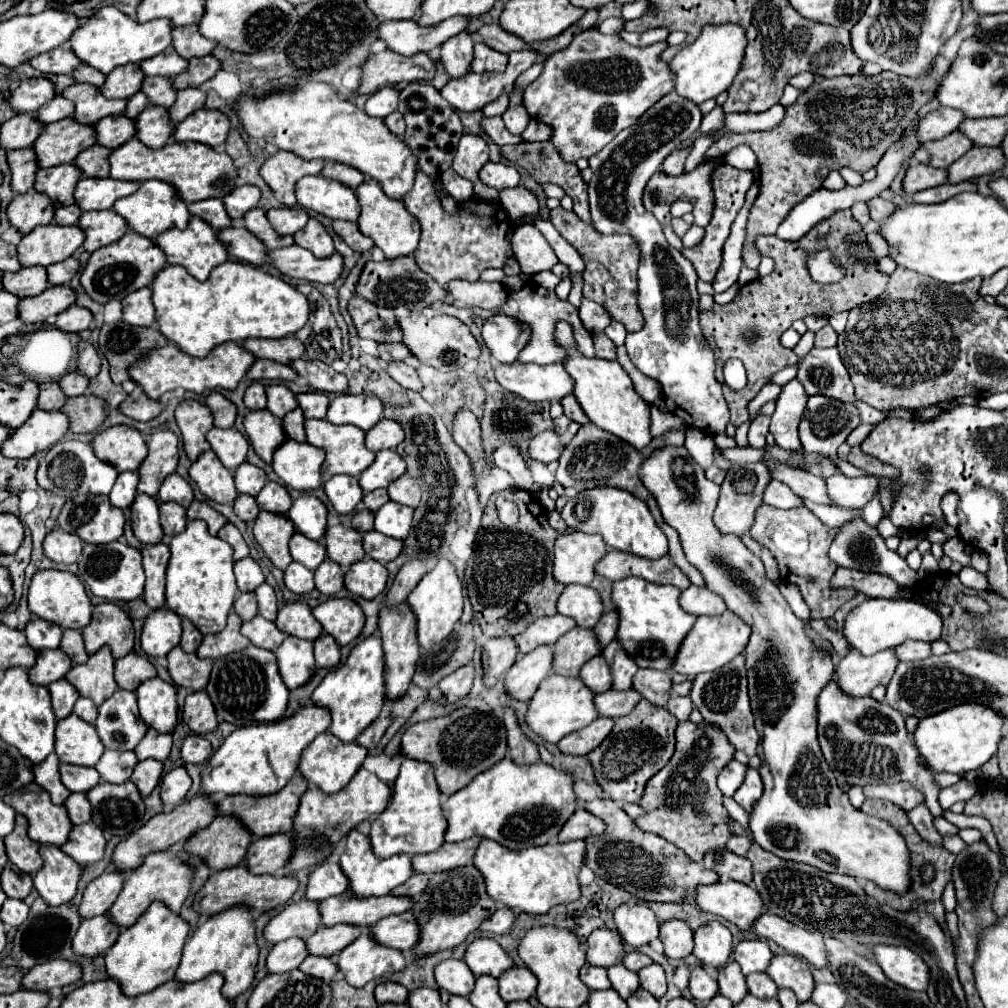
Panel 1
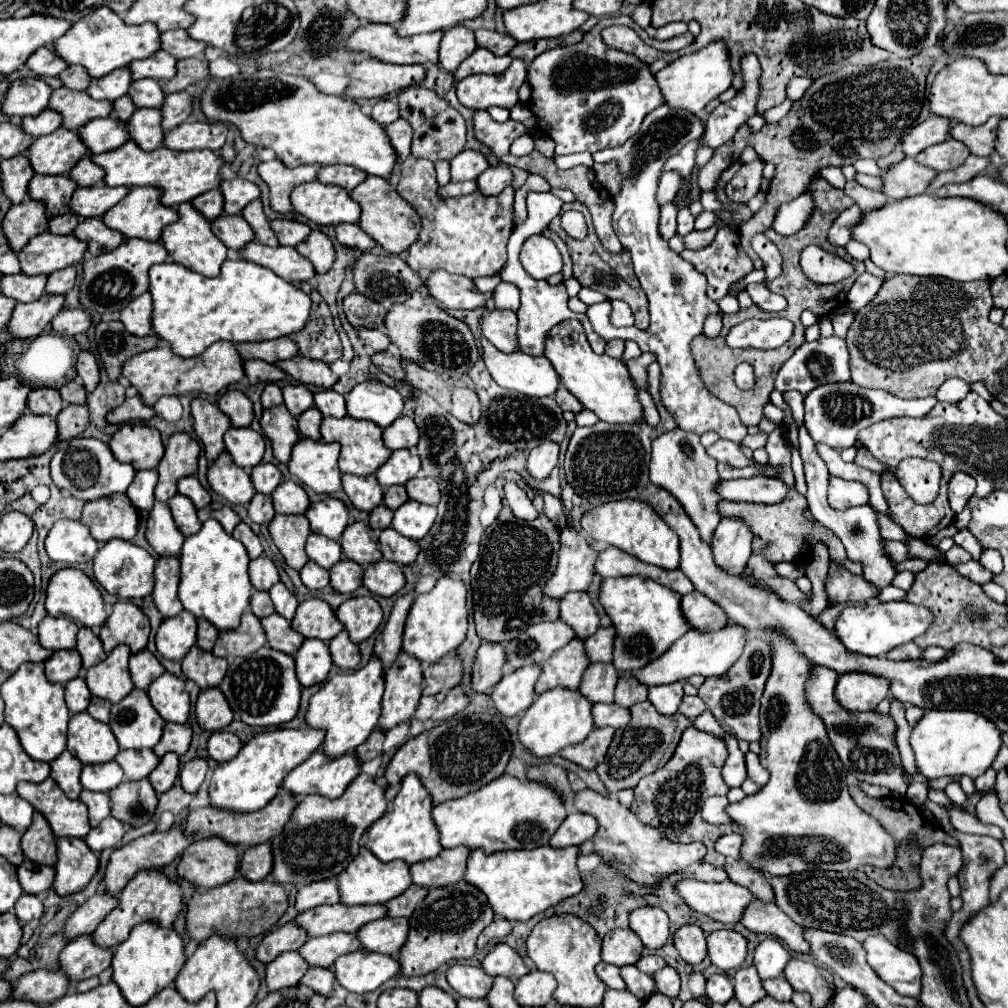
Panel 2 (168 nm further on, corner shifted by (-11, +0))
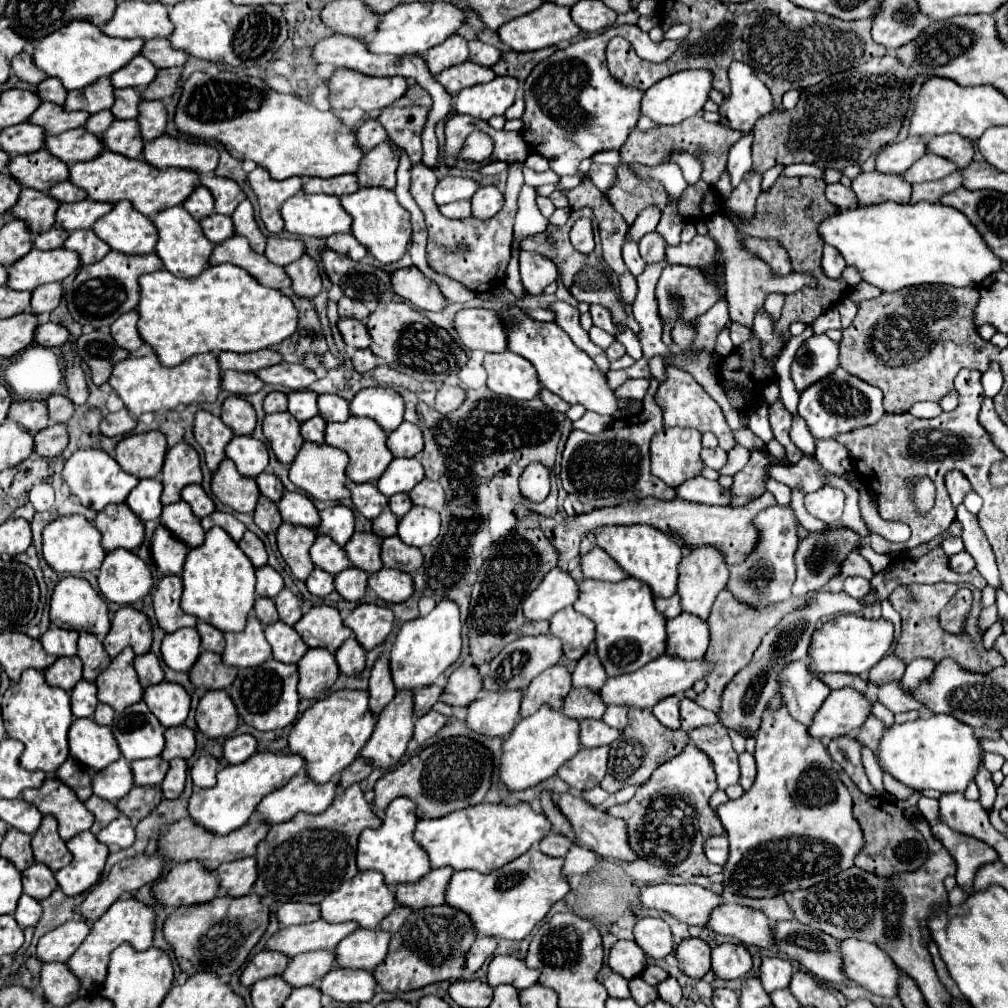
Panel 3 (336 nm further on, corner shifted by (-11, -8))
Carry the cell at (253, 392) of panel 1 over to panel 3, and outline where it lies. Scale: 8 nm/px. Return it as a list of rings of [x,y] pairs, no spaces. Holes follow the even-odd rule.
[[[270,392],[264,398],[264,412],[274,414],[274,412],[284,412],[286,410],[286,394],[284,392]]]

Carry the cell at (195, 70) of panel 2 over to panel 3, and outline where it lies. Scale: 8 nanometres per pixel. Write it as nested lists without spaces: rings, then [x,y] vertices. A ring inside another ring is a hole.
[[[180,66],[160,70],[160,72],[158,72],[158,80],[154,80],[154,84],[150,84],[150,86],[142,92],[142,98],[144,98],[144,100],[162,100],[162,98],[172,96],[172,94],[176,92],[180,74],[182,74],[182,68],[180,68]]]

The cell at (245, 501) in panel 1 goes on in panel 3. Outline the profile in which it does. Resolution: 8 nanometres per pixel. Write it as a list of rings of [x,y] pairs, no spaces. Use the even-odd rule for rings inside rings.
[[[260,496],[258,504],[256,504],[256,510],[254,510],[254,522],[262,532],[274,532],[282,524],[276,502]]]

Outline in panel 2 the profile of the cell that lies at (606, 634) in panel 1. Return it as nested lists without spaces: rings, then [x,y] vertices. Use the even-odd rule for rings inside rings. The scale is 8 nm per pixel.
[[[598,628],[586,642],[584,650],[588,660],[594,662],[610,662],[612,660],[612,648],[614,648],[614,628]]]

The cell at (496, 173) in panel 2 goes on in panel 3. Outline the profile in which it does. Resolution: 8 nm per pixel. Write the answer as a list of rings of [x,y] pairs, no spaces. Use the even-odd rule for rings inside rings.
[[[492,184],[482,186],[472,196],[472,216],[480,218],[480,220],[492,218],[502,208],[502,204],[504,204],[504,196],[496,186],[492,186]]]

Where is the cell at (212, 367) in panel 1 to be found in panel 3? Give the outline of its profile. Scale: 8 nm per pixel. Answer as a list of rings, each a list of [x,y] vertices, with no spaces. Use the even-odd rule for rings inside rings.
[[[148,354],[142,358],[128,358],[114,366],[110,376],[110,386],[124,400],[128,412],[138,418],[144,412],[158,412],[160,408],[174,410],[178,404],[200,404],[200,402],[216,402],[220,394],[222,372],[218,366],[218,358],[214,354],[198,354],[186,364],[166,368],[158,362],[156,354]]]

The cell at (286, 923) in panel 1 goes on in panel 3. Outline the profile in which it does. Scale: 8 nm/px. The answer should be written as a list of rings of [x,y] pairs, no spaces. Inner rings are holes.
[[[262,950],[258,954],[254,954],[254,958],[246,964],[240,982],[246,986],[252,986],[254,982],[274,976],[274,974],[282,974],[284,968],[288,966],[290,958],[284,952],[272,952],[272,950]]]

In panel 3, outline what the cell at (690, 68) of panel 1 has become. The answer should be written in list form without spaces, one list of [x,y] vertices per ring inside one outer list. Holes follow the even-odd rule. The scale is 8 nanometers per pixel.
[[[698,68],[698,70],[682,70],[678,74],[670,74],[656,82],[652,88],[644,92],[642,98],[642,114],[652,118],[654,122],[662,126],[674,126],[684,122],[690,116],[696,116],[702,112],[702,106],[706,104],[710,90],[712,90],[712,72]]]

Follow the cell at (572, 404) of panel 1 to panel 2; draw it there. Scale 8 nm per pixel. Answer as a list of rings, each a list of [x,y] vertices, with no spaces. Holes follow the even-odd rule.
[[[560,386],[558,392],[556,392],[556,402],[558,402],[558,406],[560,406],[562,410],[572,410],[574,414],[582,410],[582,404],[580,404],[566,388],[562,388],[562,386]]]

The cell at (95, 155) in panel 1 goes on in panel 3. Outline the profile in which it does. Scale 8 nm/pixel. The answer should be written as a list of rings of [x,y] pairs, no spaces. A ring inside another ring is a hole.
[[[66,180],[66,182],[58,182],[54,188],[50,188],[50,196],[54,196],[60,202],[76,202],[76,200],[84,200],[86,192],[82,192],[82,188],[74,186],[70,180]]]

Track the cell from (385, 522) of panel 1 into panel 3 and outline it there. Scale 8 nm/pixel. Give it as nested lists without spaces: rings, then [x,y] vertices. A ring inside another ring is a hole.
[[[412,506],[412,510],[398,520],[398,538],[408,546],[428,546],[440,532],[438,512],[422,506]]]

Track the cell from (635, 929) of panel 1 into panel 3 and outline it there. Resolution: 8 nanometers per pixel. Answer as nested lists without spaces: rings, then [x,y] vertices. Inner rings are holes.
[[[642,918],[634,926],[634,938],[646,956],[658,960],[666,958],[672,952],[672,934],[670,926],[662,918]]]

